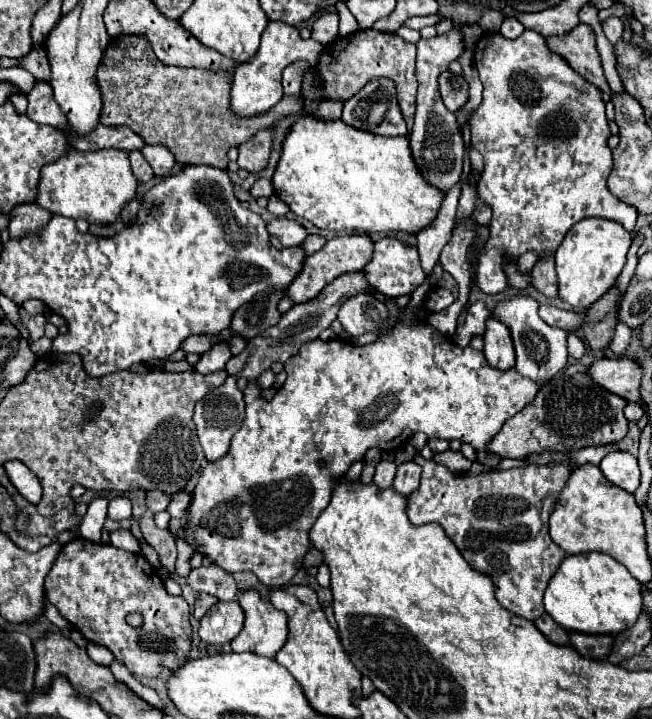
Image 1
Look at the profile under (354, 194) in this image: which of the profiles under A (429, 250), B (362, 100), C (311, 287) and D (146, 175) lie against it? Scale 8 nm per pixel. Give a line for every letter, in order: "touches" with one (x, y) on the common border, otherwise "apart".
A: touches (436, 217)
B: touches (370, 131)
C: touches (353, 232)
D: apart

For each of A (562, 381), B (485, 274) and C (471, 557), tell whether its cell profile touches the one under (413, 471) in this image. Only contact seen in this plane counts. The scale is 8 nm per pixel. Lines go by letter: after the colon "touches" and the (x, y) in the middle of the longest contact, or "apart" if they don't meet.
A: apart
B: apart
C: touches (420, 477)

